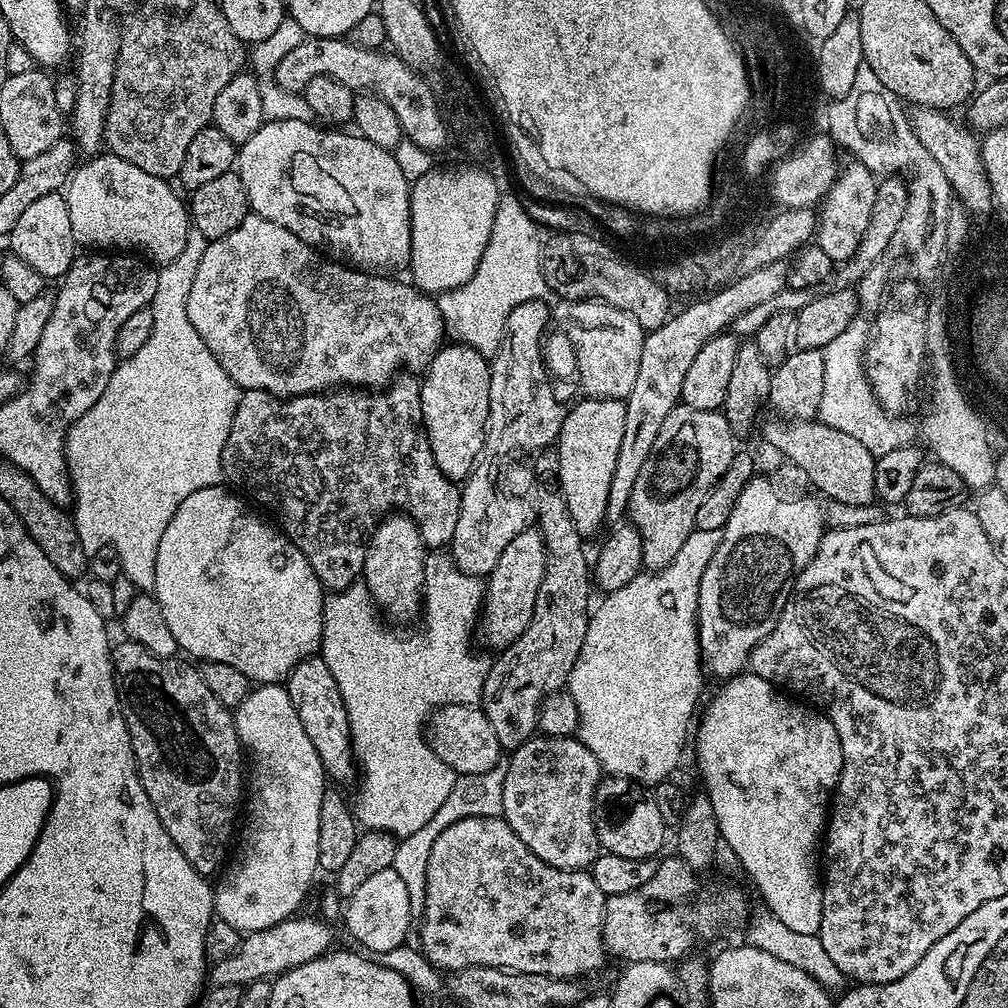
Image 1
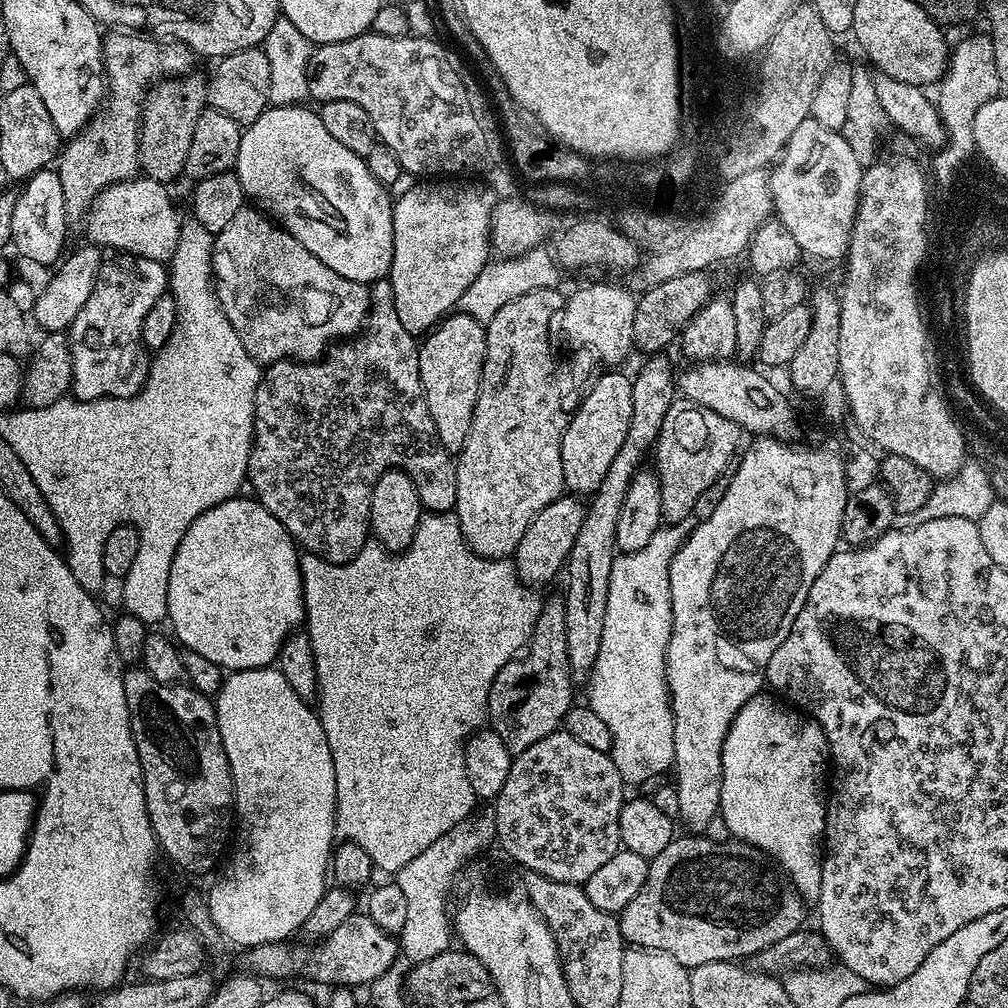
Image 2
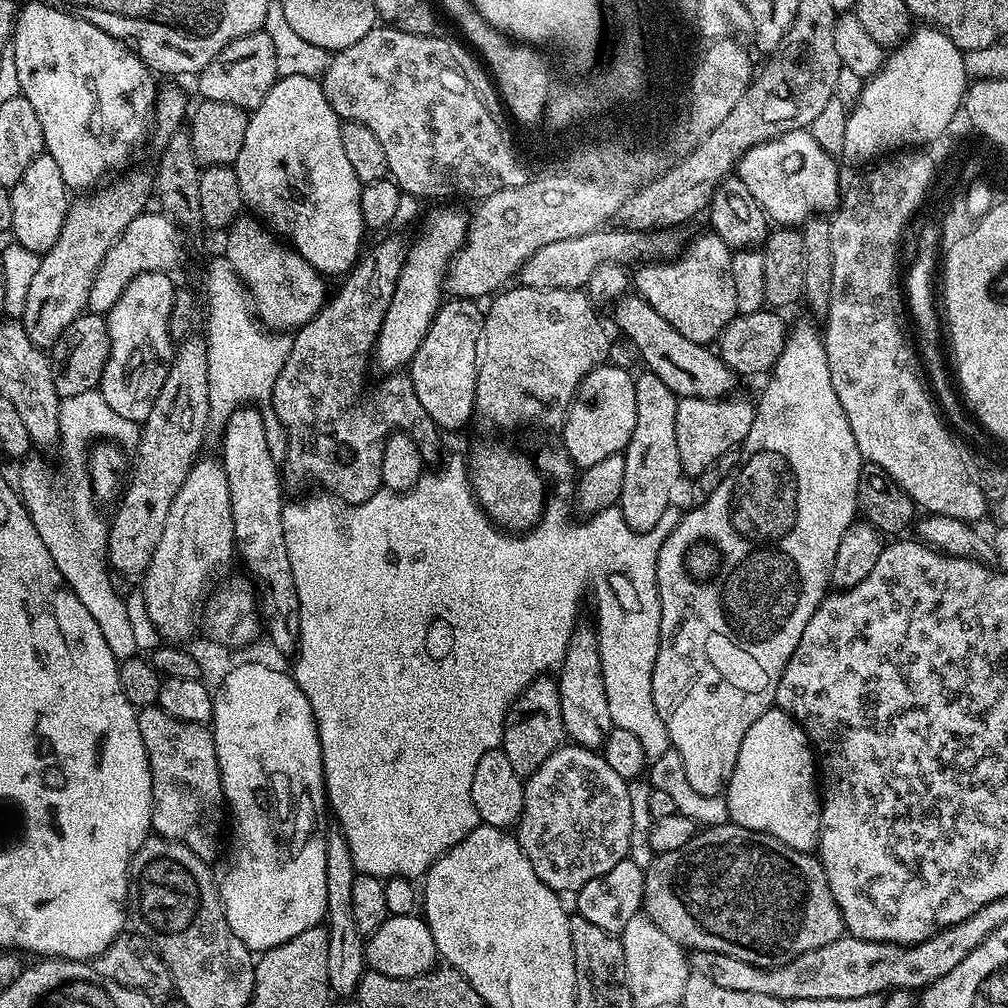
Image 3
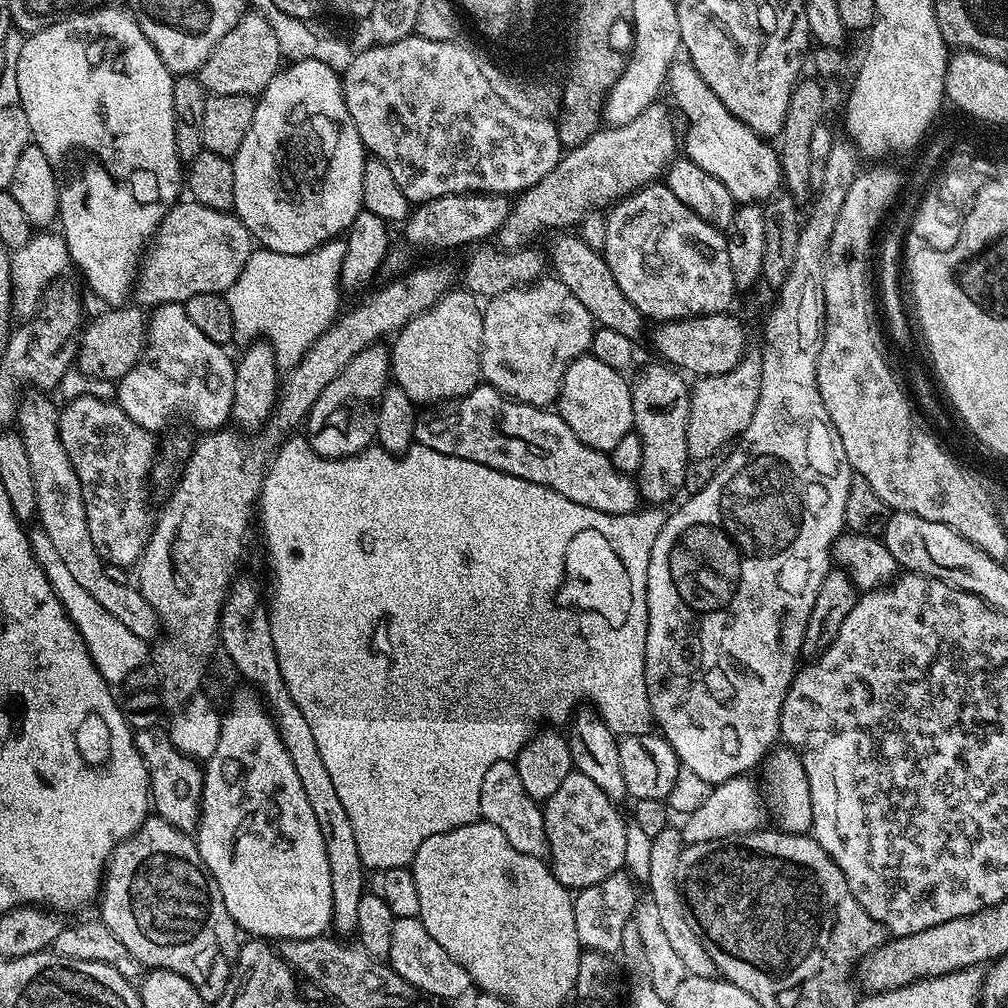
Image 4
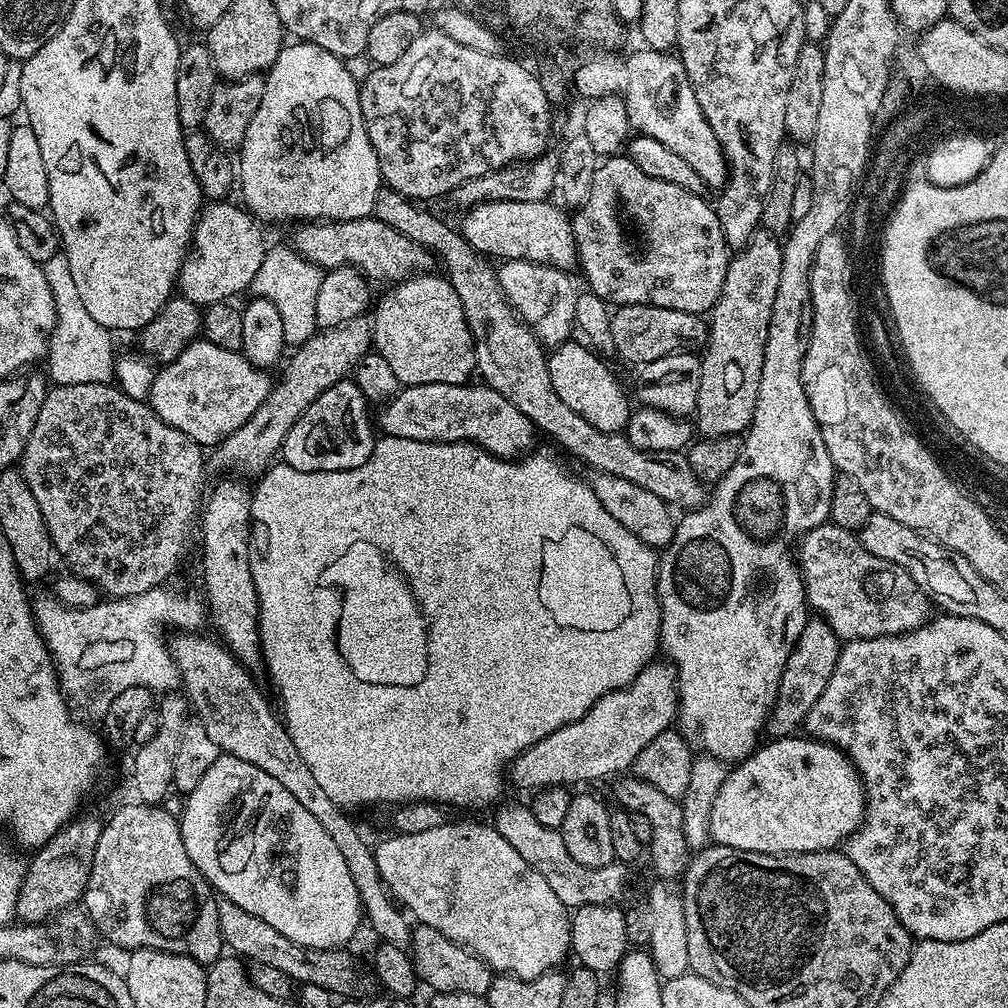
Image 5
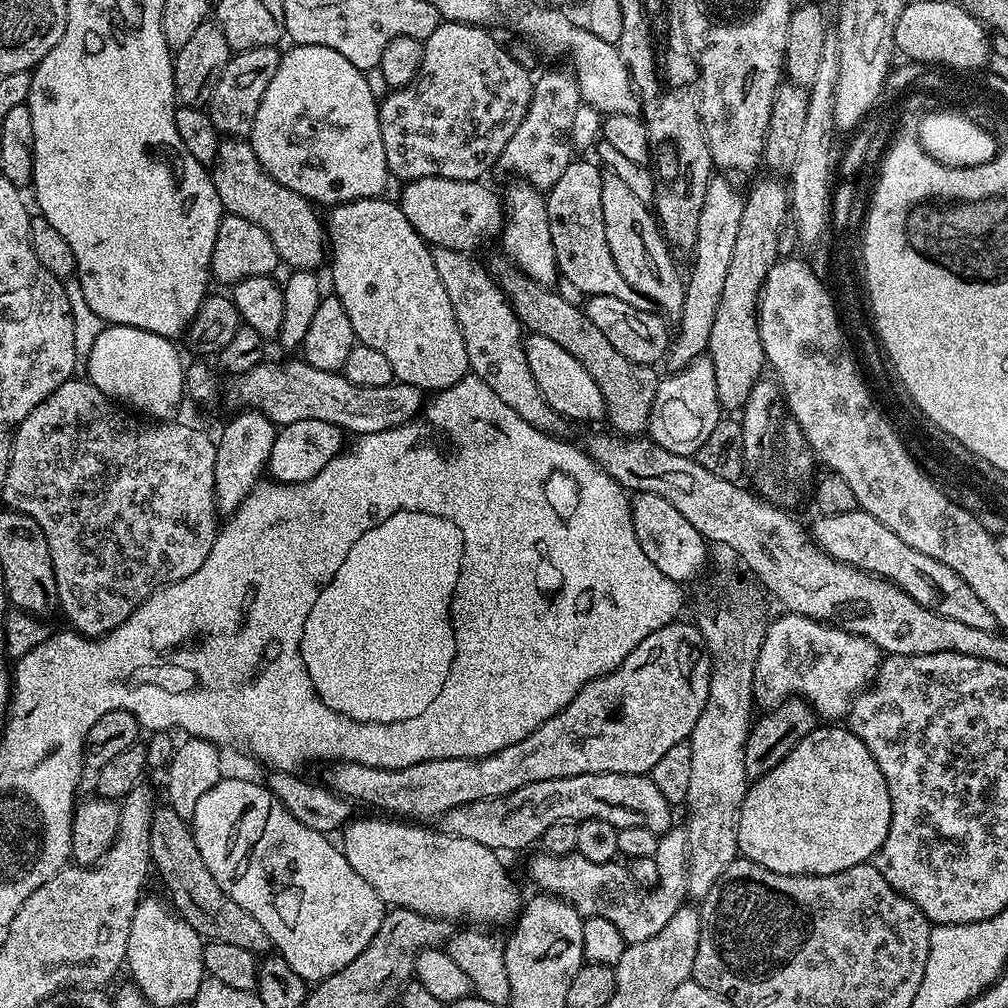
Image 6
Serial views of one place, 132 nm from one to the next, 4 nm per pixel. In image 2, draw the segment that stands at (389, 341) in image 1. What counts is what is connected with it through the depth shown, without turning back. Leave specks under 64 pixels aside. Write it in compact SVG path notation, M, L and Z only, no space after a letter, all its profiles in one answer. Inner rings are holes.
M252 206L238 210L238 214L234 214L234 218L230 221L230 226L226 226L226 230L215 233L212 241L212 275L216 285L216 297L230 322L230 326L234 326L238 338L242 338L242 346L246 346L250 358L254 358L261 366L287 359L301 362L319 361L329 351L333 342L351 338L363 329L364 321L368 318L368 310L372 306L369 285L350 282L350 278L342 278L342 274L330 270L330 266L326 266L326 262L318 262L318 258L314 258L314 254L310 254L310 250L306 250L306 246L302 246L302 242L298 242L298 238L294 238L286 229L281 228L279 224Z

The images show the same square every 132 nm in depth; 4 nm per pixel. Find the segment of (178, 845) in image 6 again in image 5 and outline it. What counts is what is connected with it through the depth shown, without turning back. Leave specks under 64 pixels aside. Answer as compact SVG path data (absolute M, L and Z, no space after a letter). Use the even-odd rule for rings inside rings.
M221 899L218 903L218 926L225 945L237 957L252 964L275 966L297 985L322 986L337 997L352 998L357 995L355 992L364 984L364 976L348 950L302 946L286 938L286 934L278 934L278 930L274 930L274 926L268 925L267 922L262 922L262 918L254 918L254 914L246 914L242 906L234 906L234 902L229 900Z

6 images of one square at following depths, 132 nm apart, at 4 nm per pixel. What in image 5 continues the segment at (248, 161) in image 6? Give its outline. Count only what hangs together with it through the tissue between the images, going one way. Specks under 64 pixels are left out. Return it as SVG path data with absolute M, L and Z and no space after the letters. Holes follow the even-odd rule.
M374 215L357 220L304 222L293 228L296 229L292 232L290 247L302 258L325 270L345 266L356 268L372 282L399 282L409 276L422 276L433 271L434 257L428 249L406 238L406 234L398 234L394 226L386 226L386 222Z

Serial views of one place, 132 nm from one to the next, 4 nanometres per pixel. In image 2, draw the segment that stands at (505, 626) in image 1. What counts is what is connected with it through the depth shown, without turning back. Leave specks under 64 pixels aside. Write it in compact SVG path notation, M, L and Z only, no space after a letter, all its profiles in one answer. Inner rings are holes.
M564 494L559 500L550 502L550 506L537 514L530 526L526 526L526 534L522 534L522 542L518 542L514 553L516 572L525 586L548 584L559 572L561 575L568 562L570 546L574 546L574 538L578 538L578 530L582 530L585 509L583 499Z

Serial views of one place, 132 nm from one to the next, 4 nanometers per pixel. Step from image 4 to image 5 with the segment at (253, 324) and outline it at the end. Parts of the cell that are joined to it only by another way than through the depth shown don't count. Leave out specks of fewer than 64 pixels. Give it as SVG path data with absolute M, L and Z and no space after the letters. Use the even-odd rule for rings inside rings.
M290 246L269 247L265 251L262 266L258 266L258 274L254 274L250 292L253 297L264 296L278 306L278 314L282 314L285 345L299 346L316 335L318 329L314 308L318 306L318 290L322 287L324 274L325 269L302 258Z

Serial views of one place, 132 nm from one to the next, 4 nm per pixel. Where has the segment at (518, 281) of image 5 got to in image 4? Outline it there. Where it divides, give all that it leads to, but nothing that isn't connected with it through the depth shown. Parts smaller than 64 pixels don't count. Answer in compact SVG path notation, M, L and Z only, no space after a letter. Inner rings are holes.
M541 278L534 284L525 284L514 290L491 297L483 305L482 342L480 343L480 375L489 384L513 400L535 408L548 408L560 398L562 378L568 367L592 347L594 321L592 316L555 278Z

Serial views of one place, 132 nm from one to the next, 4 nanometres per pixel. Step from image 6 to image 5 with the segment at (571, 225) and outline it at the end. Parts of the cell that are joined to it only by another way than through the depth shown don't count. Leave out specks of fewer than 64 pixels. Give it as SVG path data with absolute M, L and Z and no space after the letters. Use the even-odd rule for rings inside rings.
M626 154L607 157L597 167L587 192L584 205L572 216L572 233L579 271L584 271L588 279L587 287L594 295L600 296L612 306L649 304L662 306L666 310L711 313L712 307L718 302L718 294L722 294L722 282L726 282L730 249L722 234L715 207L709 201L707 204L701 193L682 190L682 186L674 186L674 182L662 182L642 174L642 170L638 170L638 166L634 166ZM620 204L625 214L640 227L641 234L648 239L645 252L632 252L627 238L623 236Z

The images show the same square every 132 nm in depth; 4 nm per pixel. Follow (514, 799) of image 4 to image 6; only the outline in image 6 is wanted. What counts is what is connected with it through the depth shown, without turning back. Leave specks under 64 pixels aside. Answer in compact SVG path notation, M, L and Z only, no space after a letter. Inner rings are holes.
M673 827L660 836L660 845L655 854L660 883L648 891L637 886L623 863L592 862L579 854L555 856L543 850L537 853L528 864L533 882L540 887L537 889L549 896L568 900L585 918L597 916L614 922L625 945L654 938L654 934L658 934L681 908L683 900L680 899L688 896L688 834L683 827Z

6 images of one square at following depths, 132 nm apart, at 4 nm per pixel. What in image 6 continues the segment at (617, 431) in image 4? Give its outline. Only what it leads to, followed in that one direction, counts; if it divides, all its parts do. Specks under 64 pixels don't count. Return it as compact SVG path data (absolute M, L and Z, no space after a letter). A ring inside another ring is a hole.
M529 335L524 341L526 350L526 362L530 362L530 370L534 374L534 382L538 382L538 390L550 402L550 406L559 416L564 417L565 421L572 420L601 420L606 416L602 390L598 390L598 382L590 378L590 370L574 358L558 342L553 342L551 338Z

